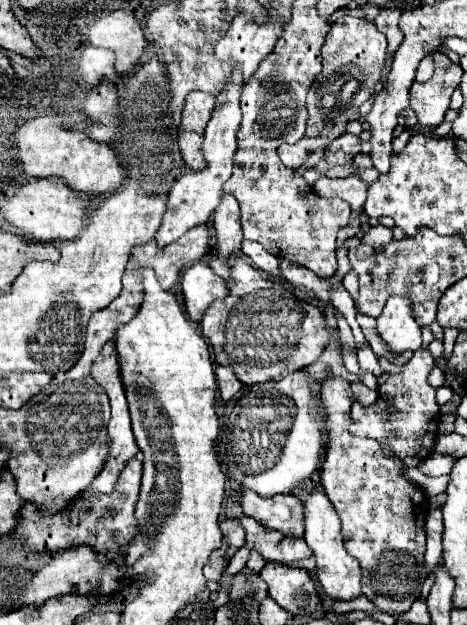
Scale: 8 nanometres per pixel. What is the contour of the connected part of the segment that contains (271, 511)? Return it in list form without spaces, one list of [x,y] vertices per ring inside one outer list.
[[[246,489],[242,493],[242,507],[248,517],[254,517],[268,529],[280,531],[284,537],[304,537],[304,505],[294,495],[264,499]]]

